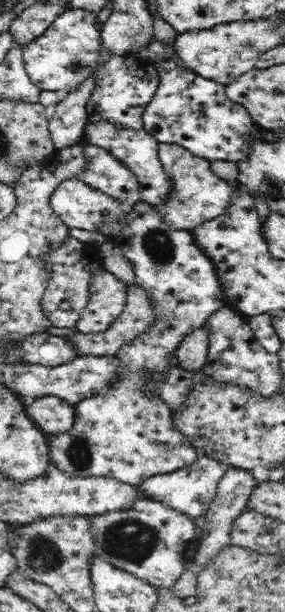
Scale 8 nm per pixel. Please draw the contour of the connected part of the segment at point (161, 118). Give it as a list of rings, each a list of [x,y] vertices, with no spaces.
[[[172,60],[153,63],[159,86],[156,95],[142,114],[143,129],[160,143],[174,143],[206,160],[238,162],[250,151],[251,130],[257,125],[250,120],[244,105],[226,97],[226,88],[211,79],[179,68]]]

